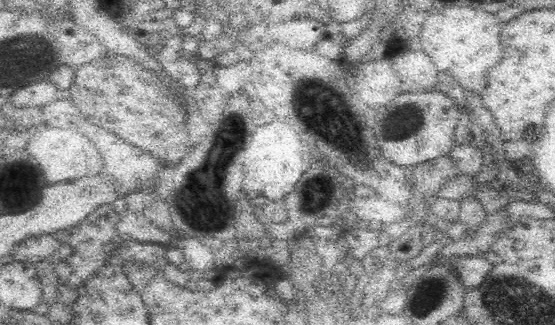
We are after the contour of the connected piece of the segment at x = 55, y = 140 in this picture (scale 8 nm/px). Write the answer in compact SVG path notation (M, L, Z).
M60 121L60 127L46 127L40 133L36 133L30 139L27 148L30 150L30 155L38 161L40 169L44 171L44 179L48 183L62 183L62 181L74 181L86 175L96 175L98 171L102 171L102 157L96 151L94 143L86 139L88 137L82 137L73 123Z

